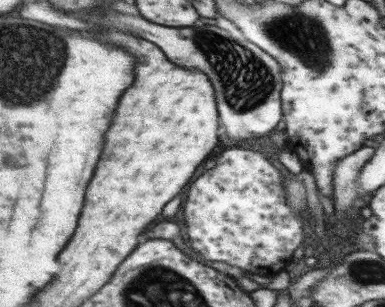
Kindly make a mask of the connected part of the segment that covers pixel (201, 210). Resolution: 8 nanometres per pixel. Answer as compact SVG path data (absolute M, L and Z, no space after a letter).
M225 150L215 168L193 182L183 210L191 246L203 260L225 262L253 274L273 276L305 240L303 224L287 204L281 172L253 150Z

